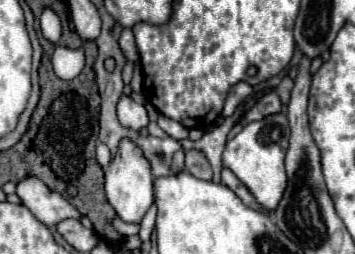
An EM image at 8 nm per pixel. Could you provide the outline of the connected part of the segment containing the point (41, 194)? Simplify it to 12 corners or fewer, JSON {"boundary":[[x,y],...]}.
{"boundary":[[28,175],[16,195],[44,225],[82,217],[60,193]]}

